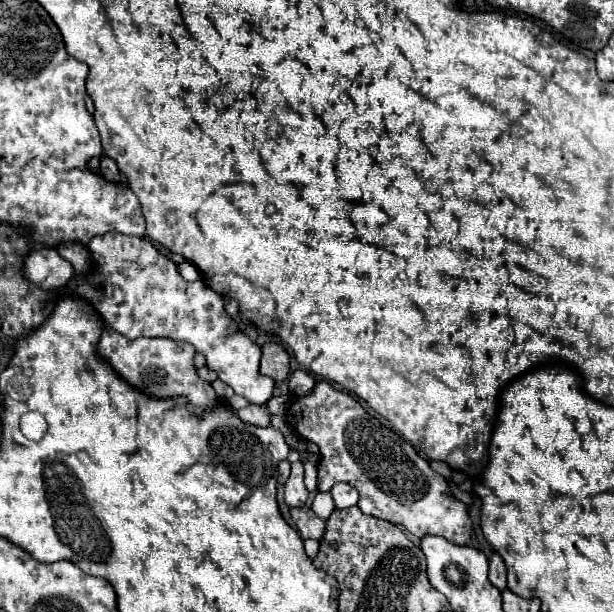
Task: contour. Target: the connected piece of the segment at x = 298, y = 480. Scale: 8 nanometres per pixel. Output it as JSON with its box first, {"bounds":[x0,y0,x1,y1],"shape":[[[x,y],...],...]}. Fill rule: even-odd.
{"bounds":[285,461,309,507],"shape":[[[297,461],[291,465],[291,477],[285,483],[285,503],[289,507],[303,507],[309,497],[309,491],[303,483],[303,463]]]}

